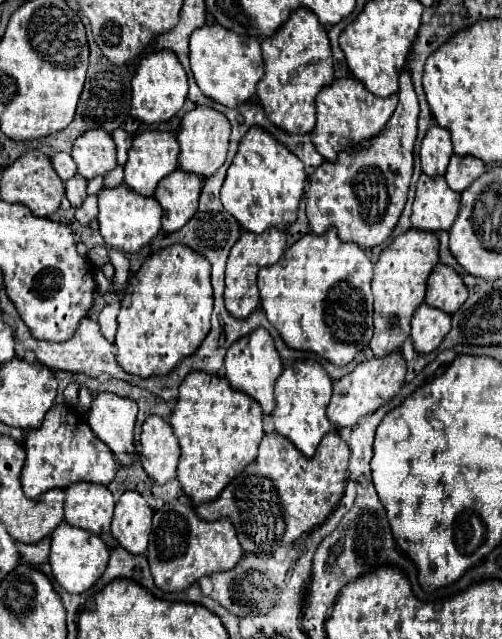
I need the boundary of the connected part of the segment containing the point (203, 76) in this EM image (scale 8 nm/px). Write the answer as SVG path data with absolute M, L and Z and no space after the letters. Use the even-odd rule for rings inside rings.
M218 23L202 25L190 35L190 67L196 77L198 87L214 101L226 107L236 107L246 103L256 93L256 83L264 75L260 43L254 37L242 37Z

